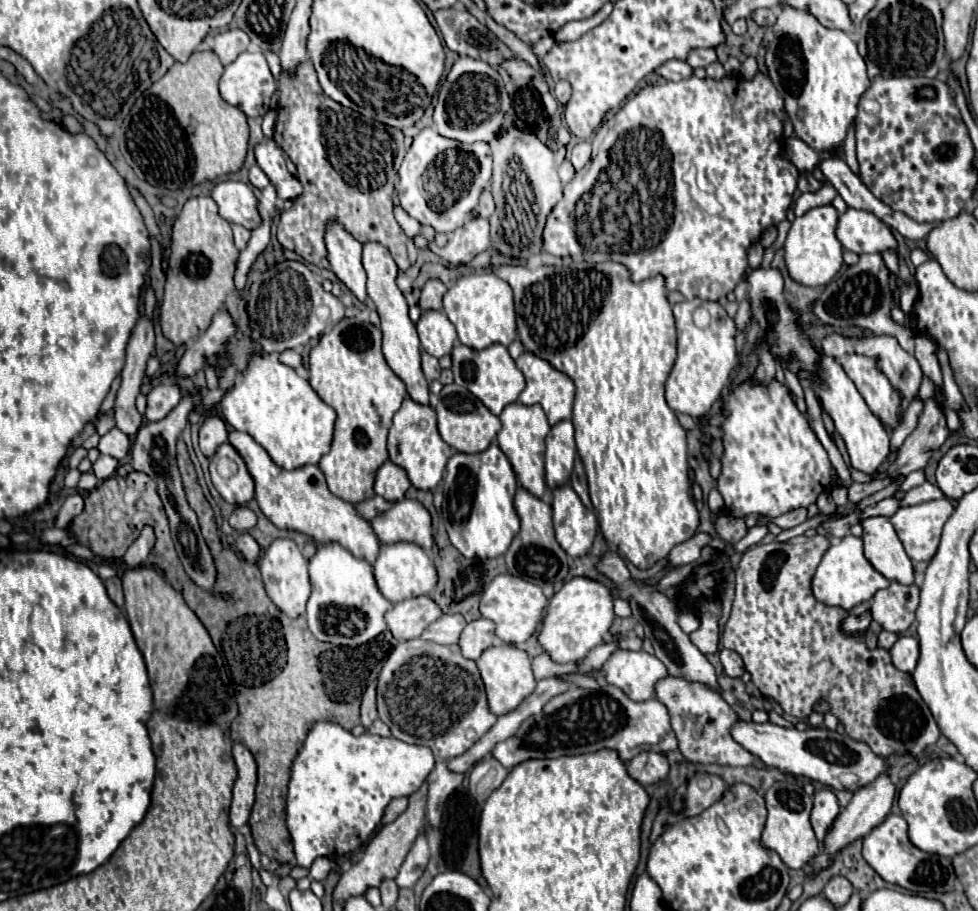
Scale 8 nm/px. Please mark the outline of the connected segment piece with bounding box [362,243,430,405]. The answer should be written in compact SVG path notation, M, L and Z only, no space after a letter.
M366 243L364 245L364 255L362 255L362 263L364 269L368 273L368 297L374 301L380 321L382 321L382 333L384 333L384 341L382 341L382 353L384 359L388 363L388 367L404 381L408 395L422 405L428 405L428 381L422 373L422 359L420 359L420 341L418 341L418 333L414 323L408 317L408 303L402 295L402 291L396 285L396 275L398 275L398 267L390 255L390 251L380 245L380 243Z

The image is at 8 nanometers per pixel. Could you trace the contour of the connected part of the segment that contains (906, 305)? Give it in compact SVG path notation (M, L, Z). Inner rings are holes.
M912 283L910 287L902 285L902 297L900 297L900 301L902 301L902 311L904 311L904 313L912 313L912 311L914 311L916 299L918 299L918 289L916 289L916 285L914 285L914 283Z

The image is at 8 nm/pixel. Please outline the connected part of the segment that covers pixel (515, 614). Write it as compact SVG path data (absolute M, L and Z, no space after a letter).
M510 573L496 575L492 583L486 587L486 591L482 593L482 601L480 601L482 617L496 623L496 635L504 643L524 643L526 639L530 639L532 633L536 631L538 621L542 619L544 607L546 607L546 597L542 589L520 577L512 577Z

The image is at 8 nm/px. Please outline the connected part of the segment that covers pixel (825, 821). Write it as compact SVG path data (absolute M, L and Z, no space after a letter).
M818 789L814 793L814 809L812 809L810 821L816 833L816 839L820 843L824 843L824 837L830 831L832 823L836 821L838 813L840 813L840 805L838 805L836 795L830 789Z

